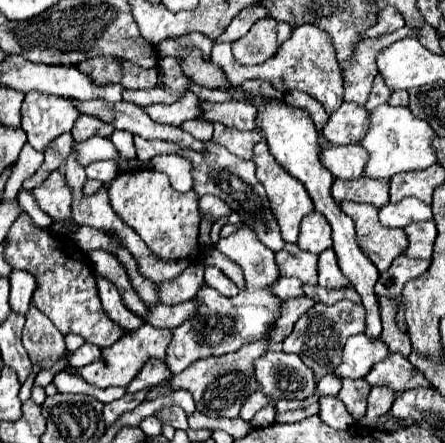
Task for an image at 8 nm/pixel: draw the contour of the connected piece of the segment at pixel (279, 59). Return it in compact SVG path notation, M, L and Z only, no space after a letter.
M305 23L297 25L293 29L289 41L285 41L279 47L279 51L261 65L245 67L245 65L237 63L231 53L231 43L217 43L213 47L209 61L223 69L223 73L225 73L227 81L233 85L233 89L241 89L243 81L247 81L247 79L263 79L263 81L269 81L273 85L273 89L277 89L281 93L287 93L293 89L309 93L325 107L327 113L337 111L339 105L343 103L343 77L341 77L339 63L335 59L335 47L331 43L331 35L325 33L325 29L319 29L317 25L305 25Z

